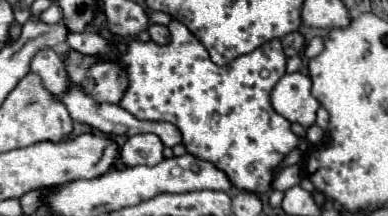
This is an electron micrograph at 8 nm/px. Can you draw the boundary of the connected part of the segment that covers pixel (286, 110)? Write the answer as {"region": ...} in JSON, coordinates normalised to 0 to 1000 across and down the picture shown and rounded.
{"region":[[[776,333],[735,343],[698,426],[698,481],[714,528],[745,565],[765,565],[781,593],[812,574],[812,519],[822,472],[802,444],[802,370]]]}

